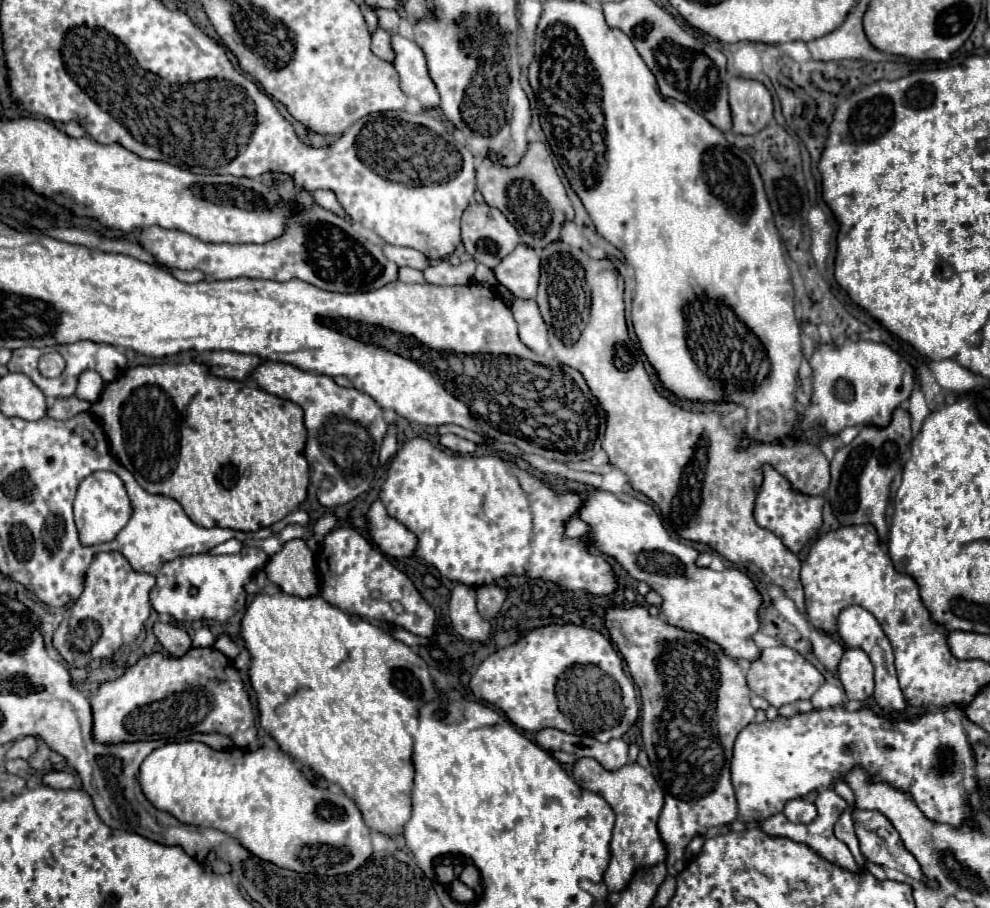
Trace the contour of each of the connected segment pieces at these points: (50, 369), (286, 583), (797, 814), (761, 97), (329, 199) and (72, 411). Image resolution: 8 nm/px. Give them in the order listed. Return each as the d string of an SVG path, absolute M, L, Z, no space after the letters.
M48 352L48 354L44 354L40 358L38 370L42 374L46 374L48 378L56 378L56 376L60 376L64 372L64 366L66 366L66 362L64 362L64 358L58 352Z
M303 539L291 540L280 552L270 556L264 572L284 594L312 598L320 592L314 554Z
M796 798L786 804L784 816L794 824L810 824L818 816L818 812L812 802L808 802L804 798Z
M732 78L728 82L730 110L732 110L732 132L734 134L756 134L772 120L772 96L762 82Z
M316 190L316 192L314 192L314 198L316 198L316 202L318 202L320 206L324 206L326 210L332 210L332 212L336 212L338 216L344 216L344 210L342 210L342 206L340 206L340 202L336 200L336 194L334 194L332 190Z
M76 396L58 398L58 400L54 400L54 402L48 406L48 416L50 416L50 418L56 418L56 420L70 420L70 418L74 418L76 414L90 410L90 406L92 406L92 404L90 404L88 400L80 400L80 398L76 398Z

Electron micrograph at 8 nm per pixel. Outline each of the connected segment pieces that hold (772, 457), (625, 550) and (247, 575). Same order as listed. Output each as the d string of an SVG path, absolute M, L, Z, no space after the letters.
M554 242L554 246L542 250L542 274L536 304L548 326L548 338L556 360L570 368L576 368L584 376L590 392L598 398L600 406L606 412L602 450L608 454L610 464L628 476L630 486L646 494L660 508L662 520L670 532L678 534L684 540L710 546L722 558L740 568L748 568L754 562L762 572L762 580L768 586L778 586L784 590L784 594L796 604L796 610L800 614L806 614L804 590L800 584L800 560L782 544L776 534L756 524L754 506L764 480L764 464L770 464L778 474L782 474L796 492L822 496L830 484L828 460L818 448L806 442L794 442L792 446L750 444L748 448L738 450L738 436L728 434L728 430L720 424L720 414L688 412L662 398L650 382L644 364L636 354L636 346L628 336L622 292L624 286L620 274L610 260L590 260L582 250L572 248L564 242Z
M592 490L578 516L590 526L586 536L596 550L612 556L632 578L644 580L662 596L662 612L670 624L718 642L736 660L758 658L760 650L750 642L750 636L758 630L756 610L762 598L744 572L738 568L722 572L696 568L694 560L698 552L684 542L672 540L658 512L638 498L622 502L612 492Z
M244 546L238 554L232 556L194 554L176 558L166 562L156 576L156 586L150 592L150 602L158 614L170 614L178 622L194 622L202 618L226 622L236 612L244 610L248 598L244 586L260 568L264 568L266 560L266 552L254 546Z

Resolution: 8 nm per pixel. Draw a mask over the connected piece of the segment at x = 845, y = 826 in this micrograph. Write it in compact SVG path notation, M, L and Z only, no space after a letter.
M846 810L836 822L834 826L834 834L839 840L843 841L846 846L848 846L860 870L866 871L866 860L864 856L860 854L859 842L855 834L854 823L852 818L850 818L850 812L848 812L848 810Z

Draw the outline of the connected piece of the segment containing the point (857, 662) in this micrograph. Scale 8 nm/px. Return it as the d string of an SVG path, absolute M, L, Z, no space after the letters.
M858 648L846 650L838 672L848 700L866 702L874 694L874 666L866 652Z

